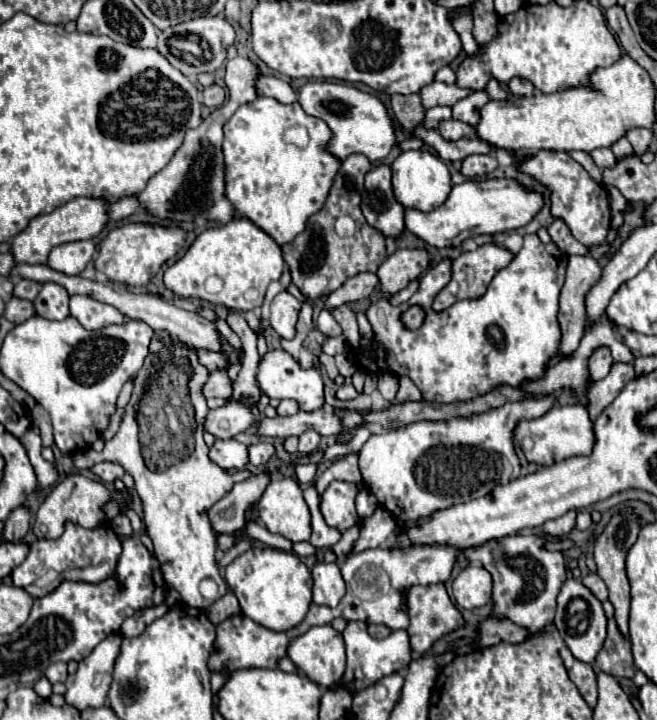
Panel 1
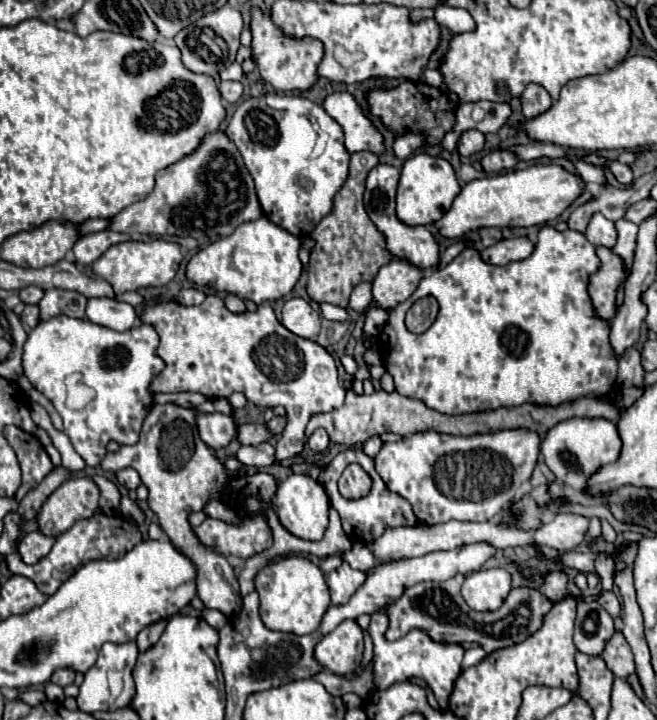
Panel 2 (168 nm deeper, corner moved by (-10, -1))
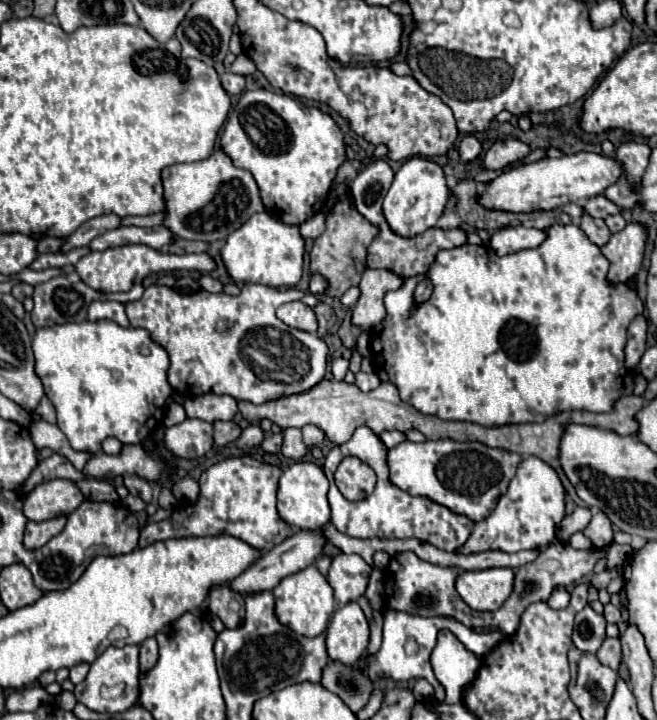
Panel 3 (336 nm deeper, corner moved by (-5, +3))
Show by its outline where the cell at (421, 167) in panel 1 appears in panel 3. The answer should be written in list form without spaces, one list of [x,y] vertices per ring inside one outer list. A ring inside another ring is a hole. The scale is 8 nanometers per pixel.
[[[413,156],[403,162],[399,172],[395,174],[395,180],[385,196],[383,202],[383,214],[391,226],[393,232],[399,236],[413,238],[427,228],[433,228],[435,222],[441,218],[445,206],[449,202],[449,186],[443,174],[443,168],[423,156]]]

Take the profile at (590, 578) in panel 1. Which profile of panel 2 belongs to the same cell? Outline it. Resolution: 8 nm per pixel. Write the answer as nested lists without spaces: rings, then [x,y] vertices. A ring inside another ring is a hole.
[[[600,592],[598,604],[600,604],[612,618],[618,618],[618,616],[620,616],[620,604],[618,604],[618,598],[614,596],[614,592]]]

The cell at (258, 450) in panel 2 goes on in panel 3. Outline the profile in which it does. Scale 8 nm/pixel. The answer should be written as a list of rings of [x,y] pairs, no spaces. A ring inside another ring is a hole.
[[[271,434],[271,436],[267,436],[267,438],[261,442],[261,448],[263,448],[263,452],[277,454],[277,452],[281,450],[281,442],[283,442],[283,436],[281,436],[281,434]]]

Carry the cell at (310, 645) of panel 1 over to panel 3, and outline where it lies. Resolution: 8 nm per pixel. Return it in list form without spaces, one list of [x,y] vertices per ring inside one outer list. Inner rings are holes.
[[[349,602],[333,614],[333,620],[327,626],[327,654],[333,662],[355,664],[367,648],[369,624],[357,602]]]

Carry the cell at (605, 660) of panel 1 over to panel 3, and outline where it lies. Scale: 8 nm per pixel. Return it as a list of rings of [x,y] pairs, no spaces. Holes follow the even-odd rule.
[[[605,638],[601,648],[597,650],[597,658],[601,664],[617,670],[621,664],[621,644],[619,638]]]

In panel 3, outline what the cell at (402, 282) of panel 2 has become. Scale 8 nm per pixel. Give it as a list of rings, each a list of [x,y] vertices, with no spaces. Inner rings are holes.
[[[367,268],[361,276],[361,298],[353,308],[353,324],[363,330],[371,330],[381,324],[385,318],[383,298],[391,290],[399,290],[403,286],[403,278],[391,270],[375,270]]]

